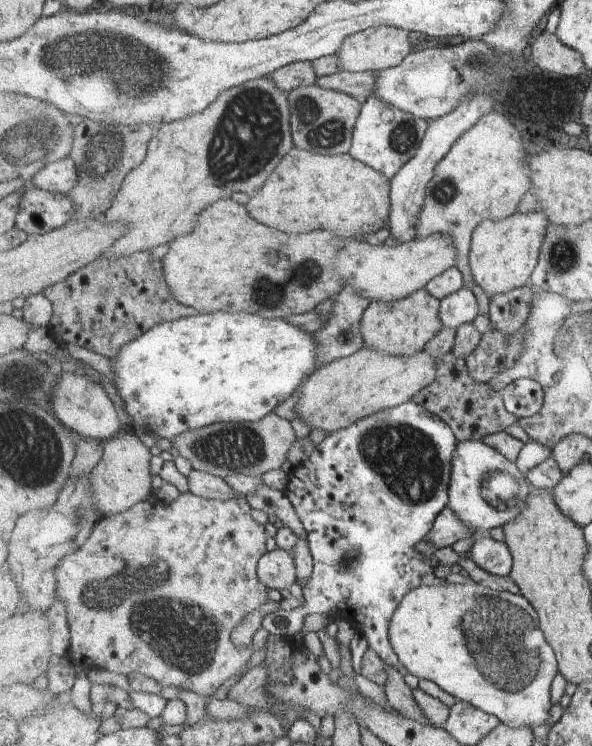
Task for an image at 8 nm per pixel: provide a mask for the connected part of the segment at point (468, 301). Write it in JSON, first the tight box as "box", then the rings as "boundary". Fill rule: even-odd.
{"box":[440,287,479,329],"boundary":[[[461,287],[441,301],[440,315],[445,327],[458,329],[479,316],[479,300],[475,292],[467,287]]]}

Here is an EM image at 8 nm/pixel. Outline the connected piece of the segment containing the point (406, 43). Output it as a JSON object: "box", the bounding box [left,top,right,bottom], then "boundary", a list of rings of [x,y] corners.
{"box":[337,26,416,72],"boundary":[[[376,26],[352,34],[346,38],[346,41],[342,44],[343,48],[337,54],[342,60],[341,70],[351,72],[380,72],[400,65],[416,50],[413,42],[411,42],[411,38],[409,38],[411,36],[409,31],[394,26]]]}

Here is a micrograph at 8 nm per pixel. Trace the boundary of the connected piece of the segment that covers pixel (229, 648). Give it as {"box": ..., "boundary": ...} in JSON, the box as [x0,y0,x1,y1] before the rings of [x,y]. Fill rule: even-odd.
{"box":[57,492,269,696],"boundary":[[[191,492],[180,493],[179,496],[170,505],[155,504],[151,507],[151,502],[141,501],[137,505],[133,505],[129,510],[121,512],[121,514],[111,514],[111,516],[103,516],[97,524],[95,524],[95,532],[89,534],[87,542],[81,546],[78,551],[68,554],[61,562],[59,570],[57,570],[57,578],[59,578],[59,596],[63,600],[67,600],[69,604],[69,616],[71,616],[71,631],[73,631],[73,650],[74,654],[83,654],[85,658],[95,656],[93,660],[97,660],[95,664],[105,666],[109,670],[119,670],[127,668],[127,675],[131,672],[146,674],[153,677],[162,686],[173,686],[177,688],[189,688],[201,695],[210,696],[215,694],[215,690],[219,690],[229,678],[241,674],[247,662],[251,660],[253,652],[256,648],[247,649],[239,648],[233,642],[233,630],[239,626],[251,612],[257,610],[265,604],[269,604],[267,594],[269,590],[262,583],[258,575],[258,564],[262,560],[263,555],[267,552],[267,532],[265,526],[259,524],[253,516],[251,516],[252,506],[249,504],[247,496],[237,494],[229,500],[206,499],[197,496]],[[77,614],[85,614],[87,618],[81,618],[81,624],[77,622]]]}

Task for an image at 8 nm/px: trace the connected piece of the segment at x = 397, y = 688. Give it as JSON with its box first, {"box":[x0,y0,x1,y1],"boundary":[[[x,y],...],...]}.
{"box":[385,664,433,726],"boundary":[[[386,664],[386,669],[388,672],[388,681],[385,684],[385,692],[389,706],[395,708],[397,712],[406,718],[419,721],[421,724],[426,724],[427,726],[433,725],[418,705],[414,697],[414,690],[405,682],[404,672],[397,670],[389,664]]]}

